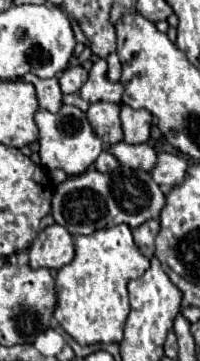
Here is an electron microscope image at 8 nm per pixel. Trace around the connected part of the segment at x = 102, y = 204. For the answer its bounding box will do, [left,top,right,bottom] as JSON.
[51,167,165,235]

